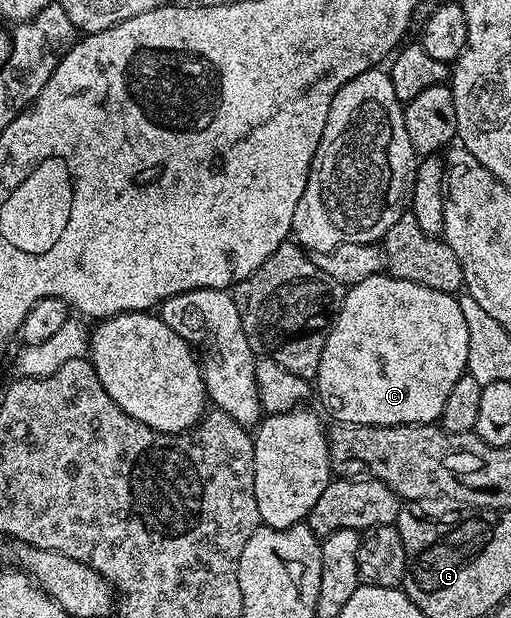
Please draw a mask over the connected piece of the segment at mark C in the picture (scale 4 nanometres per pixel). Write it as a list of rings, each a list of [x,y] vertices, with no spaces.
[[[387,273],[371,275],[366,281],[358,281],[358,285],[347,288],[344,300],[340,302],[340,312],[332,321],[332,328],[328,330],[326,345],[322,349],[322,357],[318,365],[318,373],[314,380],[314,391],[320,394],[324,407],[333,416],[333,420],[341,423],[357,423],[371,427],[400,427],[403,423],[431,423],[435,424],[442,413],[442,405],[446,405],[446,397],[450,397],[450,389],[466,374],[467,346],[469,334],[466,331],[465,318],[459,309],[459,301],[455,294],[438,289],[430,289],[426,285],[418,285],[414,281],[399,279]]]

